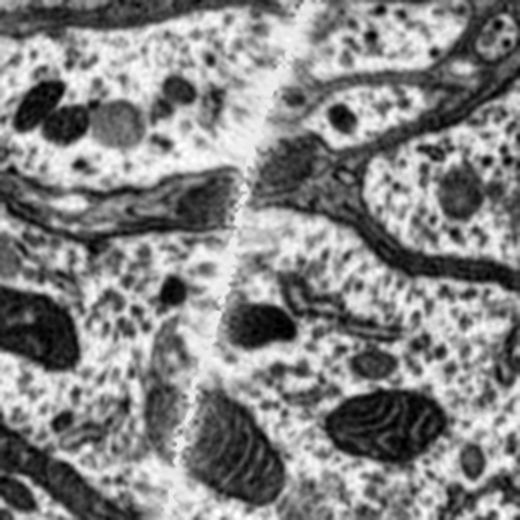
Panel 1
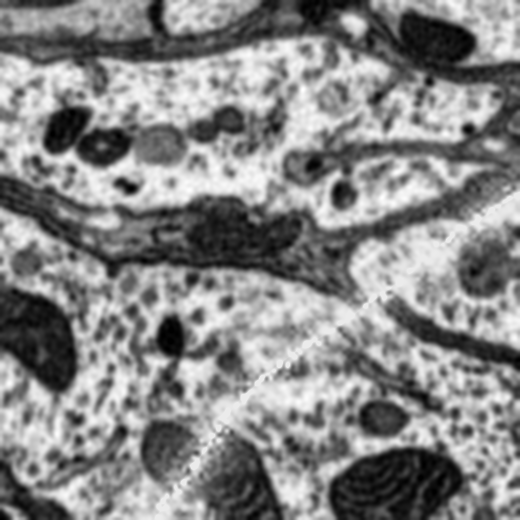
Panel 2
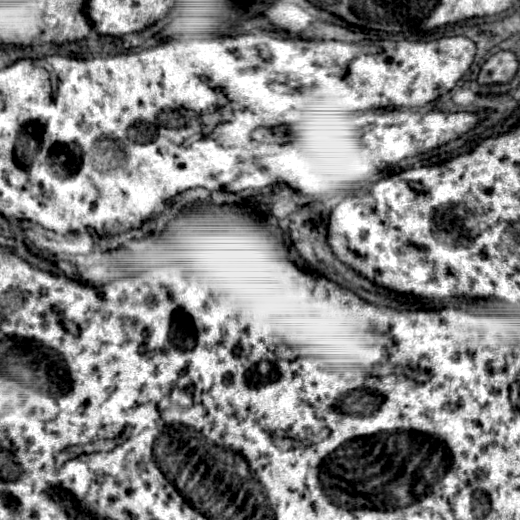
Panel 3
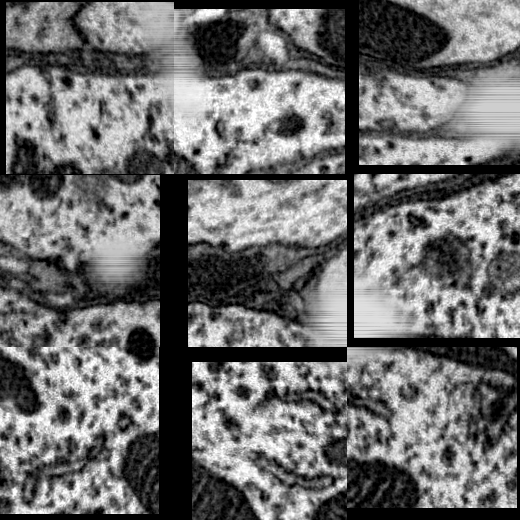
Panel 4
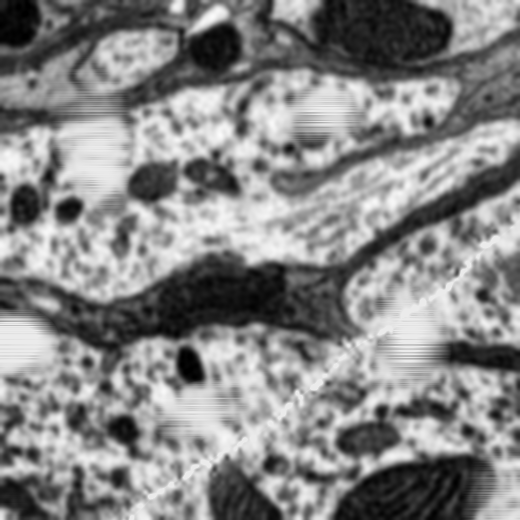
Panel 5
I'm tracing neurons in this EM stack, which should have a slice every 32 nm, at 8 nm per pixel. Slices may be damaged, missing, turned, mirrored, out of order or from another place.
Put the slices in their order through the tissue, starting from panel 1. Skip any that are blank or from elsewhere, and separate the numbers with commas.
1, 2, 3, 4, 5

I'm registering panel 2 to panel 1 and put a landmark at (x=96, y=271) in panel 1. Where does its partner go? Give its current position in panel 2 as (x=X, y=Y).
(x=107, y=291)

